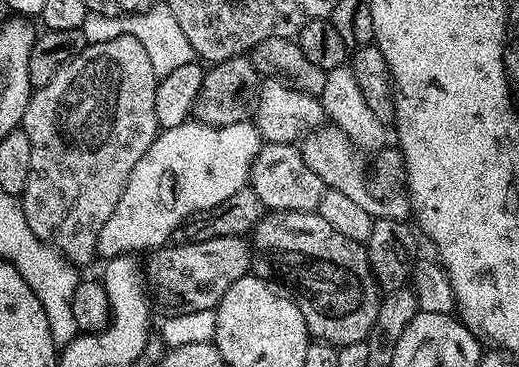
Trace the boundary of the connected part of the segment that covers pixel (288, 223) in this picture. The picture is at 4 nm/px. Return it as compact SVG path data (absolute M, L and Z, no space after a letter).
M315 211L263 213L252 231L252 270L300 308L311 339L335 348L365 342L376 324L382 294L370 271L365 245L336 232Z

